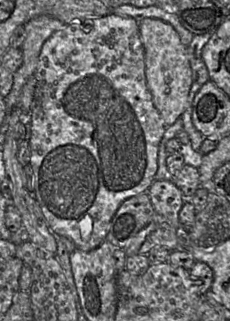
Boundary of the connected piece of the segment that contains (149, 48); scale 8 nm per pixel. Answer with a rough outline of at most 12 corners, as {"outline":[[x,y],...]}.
{"outline":[[162,20],[138,23],[146,82],[166,127],[192,85],[185,47]]}

